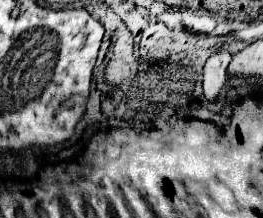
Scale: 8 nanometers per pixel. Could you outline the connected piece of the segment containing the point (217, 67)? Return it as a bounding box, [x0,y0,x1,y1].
[204,48,232,100]

